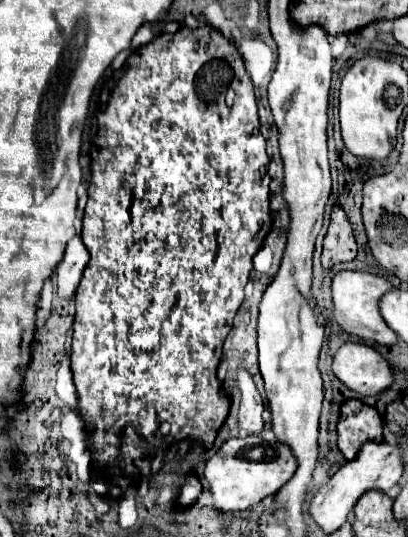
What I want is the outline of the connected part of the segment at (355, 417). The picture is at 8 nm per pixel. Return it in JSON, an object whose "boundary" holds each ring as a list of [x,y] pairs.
{"boundary":[[[347,399],[341,405],[341,415],[339,415],[339,423],[337,423],[337,435],[339,435],[339,451],[343,453],[343,457],[355,459],[359,447],[365,441],[379,441],[383,435],[383,417],[381,413],[359,401],[359,399]]]}

